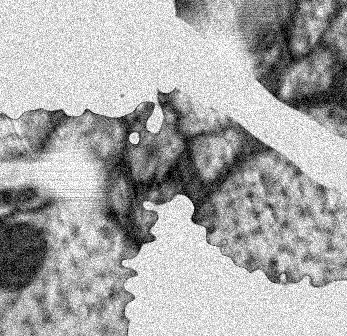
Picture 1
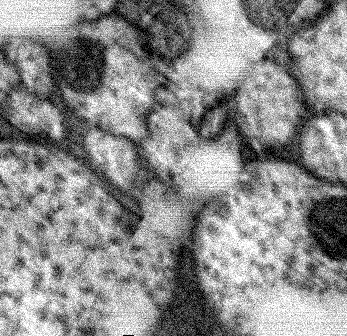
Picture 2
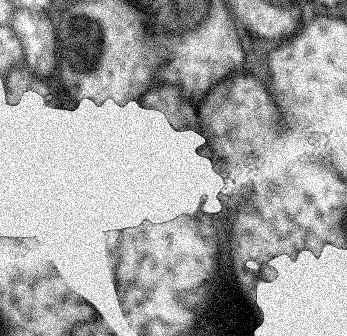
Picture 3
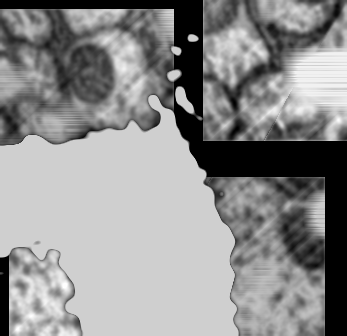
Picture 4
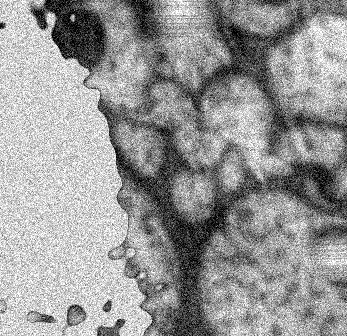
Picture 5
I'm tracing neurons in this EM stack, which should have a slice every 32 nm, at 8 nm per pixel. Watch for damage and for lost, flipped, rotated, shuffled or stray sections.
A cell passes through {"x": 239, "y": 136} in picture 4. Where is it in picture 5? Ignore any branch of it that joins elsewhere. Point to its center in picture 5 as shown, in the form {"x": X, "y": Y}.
{"x": 231, "y": 175}

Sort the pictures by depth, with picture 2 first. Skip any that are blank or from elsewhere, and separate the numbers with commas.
2, 3, 1, 5, 4

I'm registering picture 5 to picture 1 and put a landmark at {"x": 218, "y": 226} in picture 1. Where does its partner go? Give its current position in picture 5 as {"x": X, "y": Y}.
{"x": 140, "y": 227}

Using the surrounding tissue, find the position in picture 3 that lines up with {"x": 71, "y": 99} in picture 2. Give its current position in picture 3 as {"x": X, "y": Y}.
{"x": 68, "y": 79}

